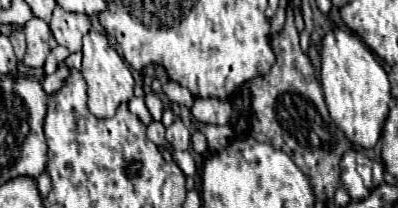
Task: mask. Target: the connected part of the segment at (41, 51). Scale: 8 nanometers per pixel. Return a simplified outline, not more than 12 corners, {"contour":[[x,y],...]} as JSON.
{"contour":[[27,21],[23,65],[43,67],[49,55],[49,25]]}

